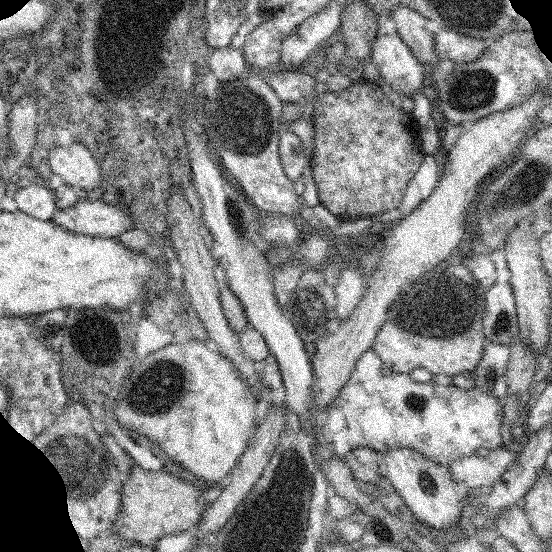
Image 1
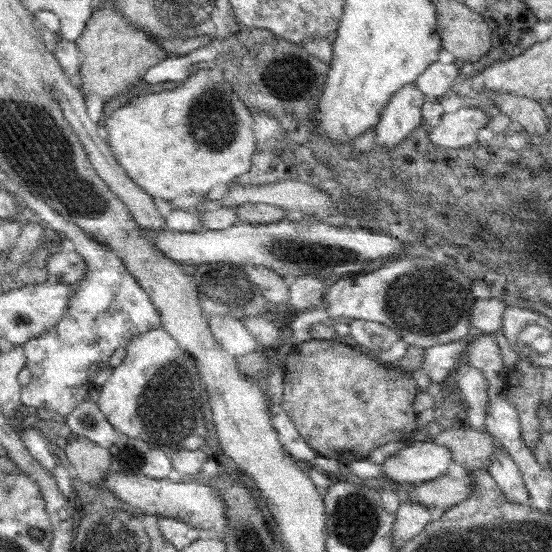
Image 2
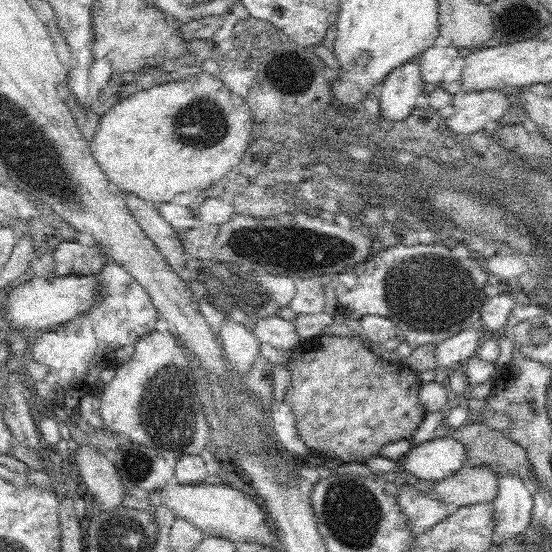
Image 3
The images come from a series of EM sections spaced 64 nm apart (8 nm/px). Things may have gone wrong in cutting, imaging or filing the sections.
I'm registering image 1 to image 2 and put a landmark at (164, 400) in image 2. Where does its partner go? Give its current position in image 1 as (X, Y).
(440, 315)

